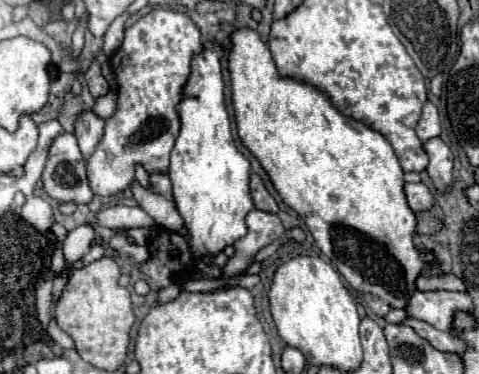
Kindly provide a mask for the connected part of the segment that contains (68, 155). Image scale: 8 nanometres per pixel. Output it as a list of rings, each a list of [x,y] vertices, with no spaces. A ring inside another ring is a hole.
[[[63,132],[53,140],[49,162],[43,172],[43,188],[51,198],[63,202],[91,202],[93,192],[85,172],[85,158],[73,134]]]

